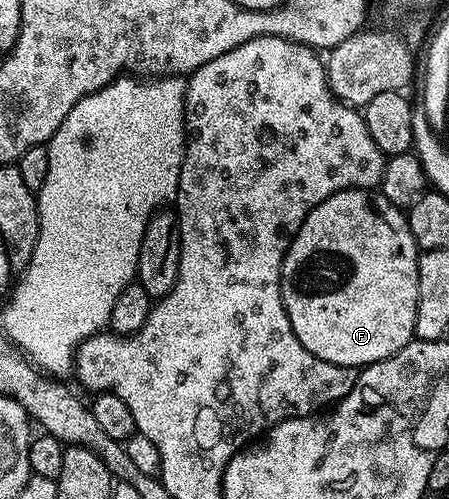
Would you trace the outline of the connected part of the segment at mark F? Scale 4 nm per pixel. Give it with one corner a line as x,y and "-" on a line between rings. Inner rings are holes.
345,188
320,202
304,218
282,263
282,301
300,346
336,366
363,369
415,339
418,305
418,244
403,209
392,206
381,191

